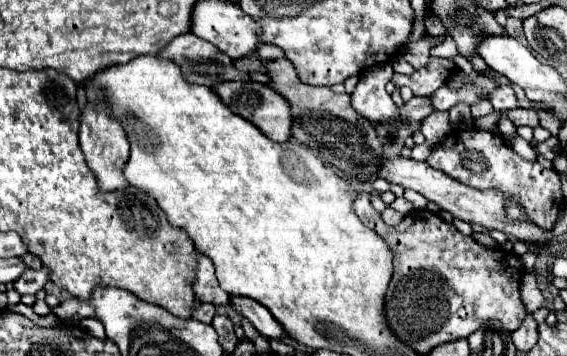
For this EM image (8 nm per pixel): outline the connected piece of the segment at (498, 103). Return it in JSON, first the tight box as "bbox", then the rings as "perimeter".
{"bbox":[489,86,517,112],"perimeter":[[[501,86],[501,88],[497,88],[497,90],[489,96],[489,102],[491,102],[493,108],[499,110],[499,112],[517,108],[517,98],[515,98],[515,92],[513,92],[511,86]]]}

